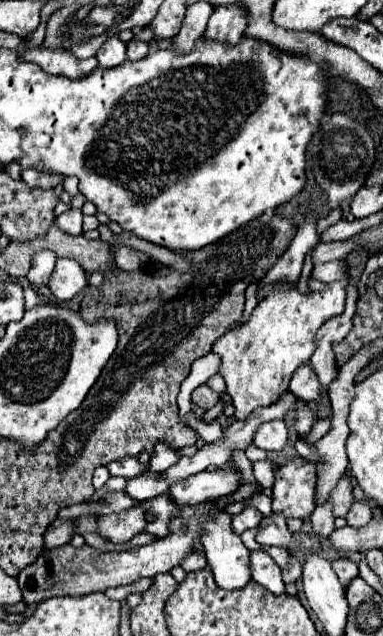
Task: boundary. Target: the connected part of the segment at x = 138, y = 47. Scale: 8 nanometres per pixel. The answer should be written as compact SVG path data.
M131 39L131 41L127 43L127 59L137 61L137 59L141 59L141 57L145 57L145 55L147 55L147 49L149 49L149 45L147 45L145 41Z

